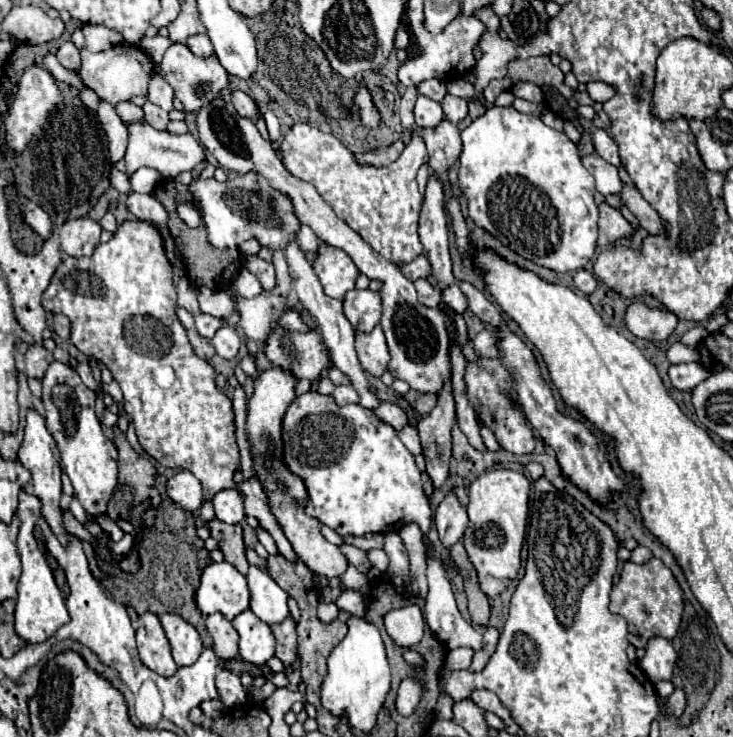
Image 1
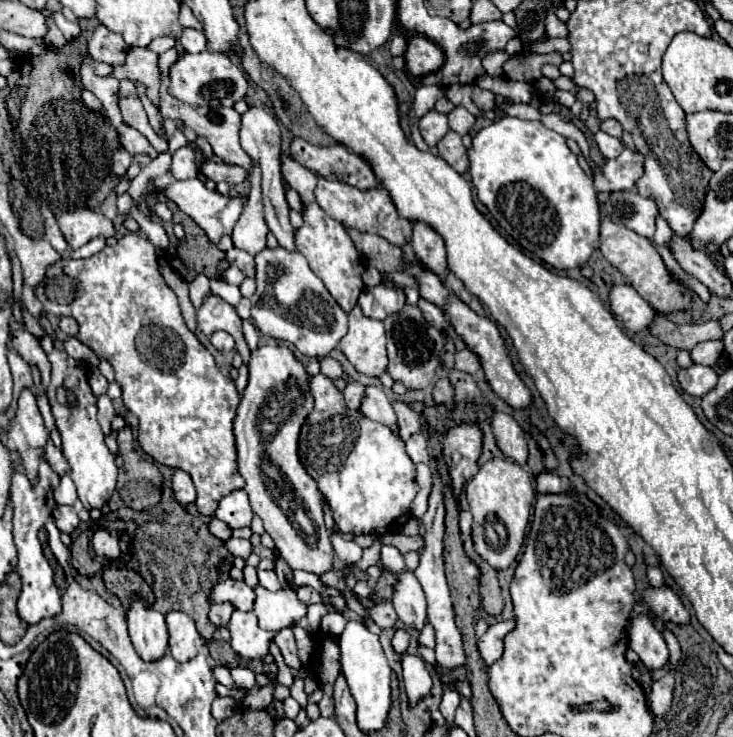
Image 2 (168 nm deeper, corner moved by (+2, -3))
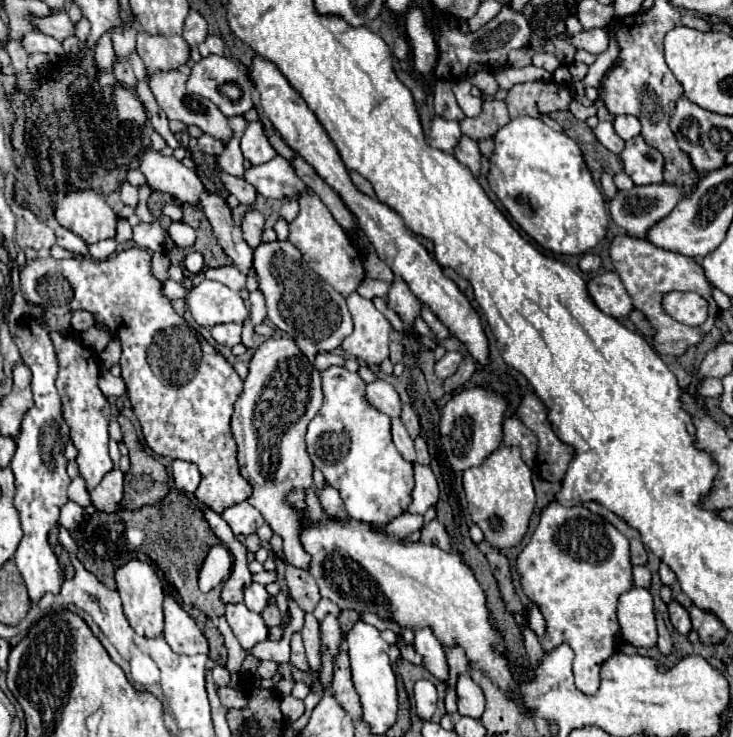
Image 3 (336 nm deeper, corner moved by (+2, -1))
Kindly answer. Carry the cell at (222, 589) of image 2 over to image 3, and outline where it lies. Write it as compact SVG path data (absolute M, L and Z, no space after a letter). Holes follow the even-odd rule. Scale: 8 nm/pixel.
M252 583L250 587L244 589L244 605L254 613L262 613L262 609L268 605L268 599L270 595L266 587L260 583Z

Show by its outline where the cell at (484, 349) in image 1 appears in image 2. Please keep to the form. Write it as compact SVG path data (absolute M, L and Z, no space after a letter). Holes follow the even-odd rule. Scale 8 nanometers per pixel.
M472 349L458 351L458 353L456 353L456 369L474 375L476 371L482 369L482 365L480 365L480 357L476 357L476 353L472 353Z

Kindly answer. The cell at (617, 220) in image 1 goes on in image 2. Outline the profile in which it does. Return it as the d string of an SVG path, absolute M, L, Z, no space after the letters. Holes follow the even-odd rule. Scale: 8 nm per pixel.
M604 217L600 221L600 251L622 275L630 279L632 287L644 301L650 303L654 311L666 313L674 309L688 309L690 295L682 293L680 285L672 283L672 275L668 273L660 253L650 245L646 237L640 237L638 233L632 233L632 229L624 229L624 225L616 225L608 217Z

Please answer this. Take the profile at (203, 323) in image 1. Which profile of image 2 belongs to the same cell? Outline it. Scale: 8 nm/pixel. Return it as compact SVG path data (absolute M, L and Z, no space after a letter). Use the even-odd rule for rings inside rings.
M212 295L204 301L204 305L198 309L198 329L208 337L216 331L226 331L234 337L238 353L245 365L250 361L250 349L240 333L240 317L236 315L236 309L222 301L220 297Z

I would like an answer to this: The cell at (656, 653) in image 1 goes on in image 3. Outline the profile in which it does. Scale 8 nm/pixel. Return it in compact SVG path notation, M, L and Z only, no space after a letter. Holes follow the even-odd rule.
M632 587L618 599L618 621L626 643L634 647L656 645L654 602L648 589Z

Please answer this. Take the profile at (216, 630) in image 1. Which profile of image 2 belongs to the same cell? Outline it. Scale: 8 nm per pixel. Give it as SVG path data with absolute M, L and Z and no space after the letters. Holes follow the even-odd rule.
M222 603L222 605L212 605L210 607L210 621L216 625L216 629L222 629L222 627L228 627L228 621L230 621L230 615L232 615L234 607L230 603Z

